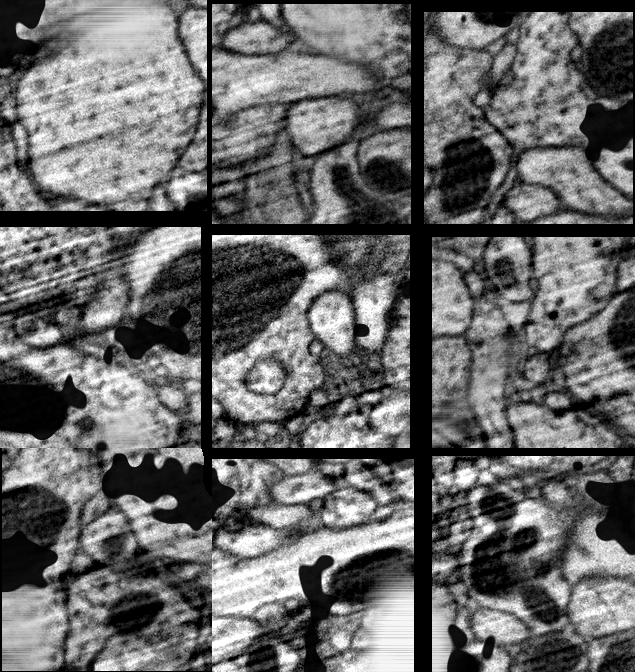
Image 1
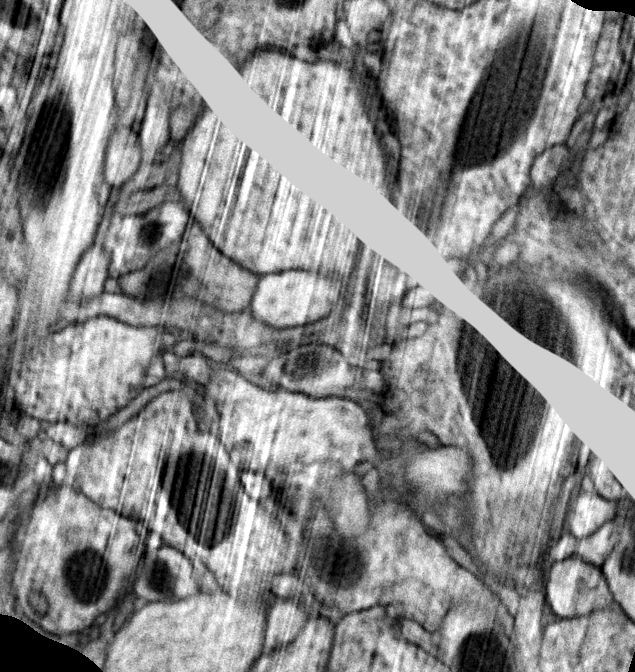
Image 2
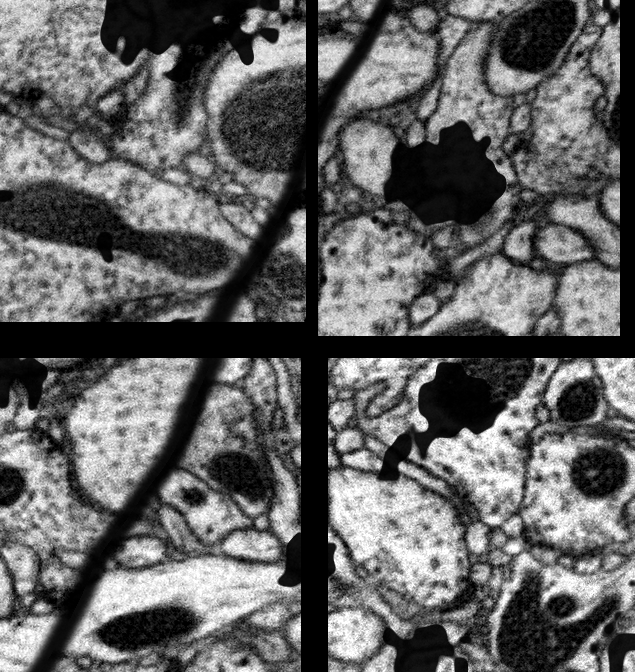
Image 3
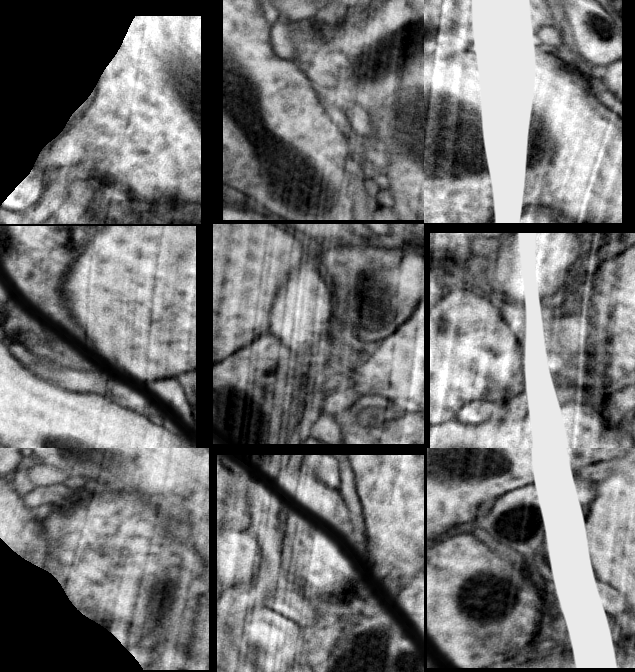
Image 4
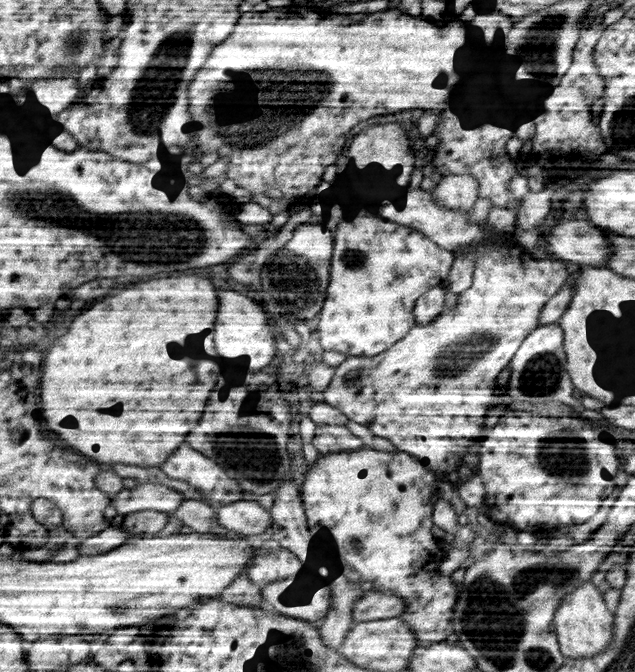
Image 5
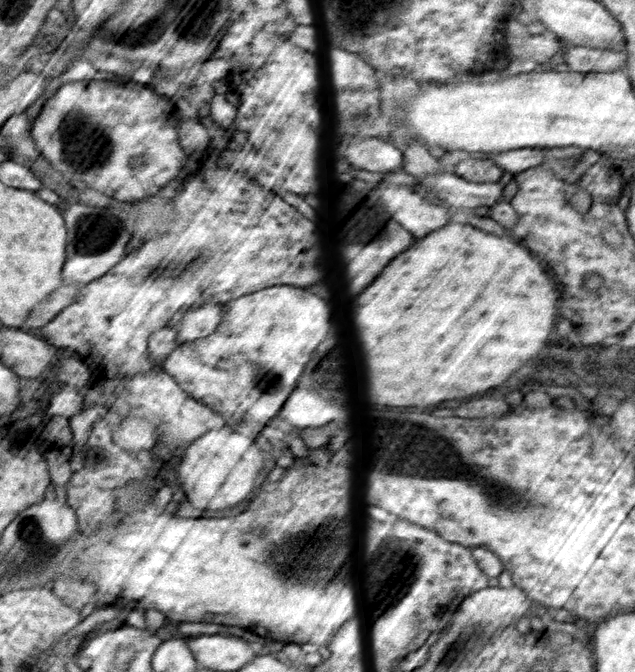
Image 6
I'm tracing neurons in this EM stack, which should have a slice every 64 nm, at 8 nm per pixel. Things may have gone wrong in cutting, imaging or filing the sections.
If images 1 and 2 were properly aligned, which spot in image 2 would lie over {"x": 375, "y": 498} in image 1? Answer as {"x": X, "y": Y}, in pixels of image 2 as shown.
{"x": 118, "y": 187}

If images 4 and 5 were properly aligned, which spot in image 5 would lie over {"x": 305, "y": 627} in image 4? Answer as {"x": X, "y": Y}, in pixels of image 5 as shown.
{"x": 410, "y": 614}

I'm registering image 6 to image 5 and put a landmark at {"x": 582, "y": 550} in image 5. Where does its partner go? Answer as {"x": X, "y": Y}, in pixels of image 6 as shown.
{"x": 84, "y": 53}

